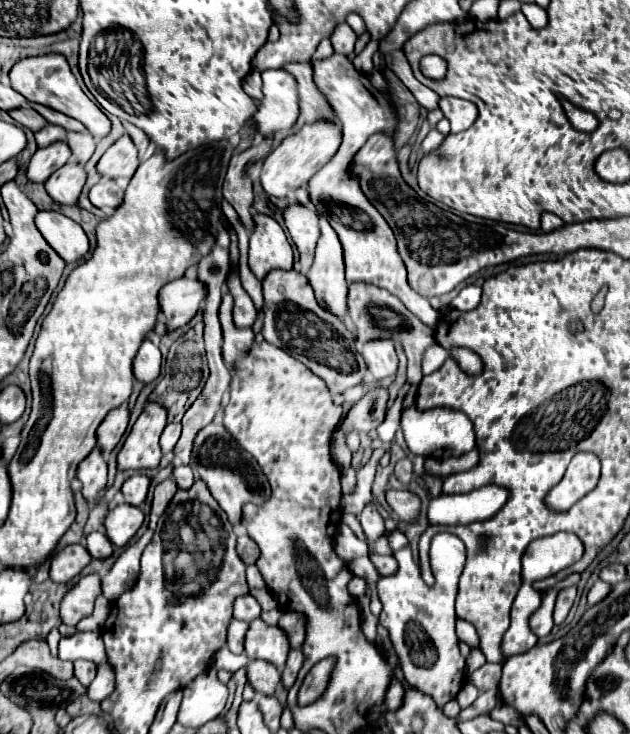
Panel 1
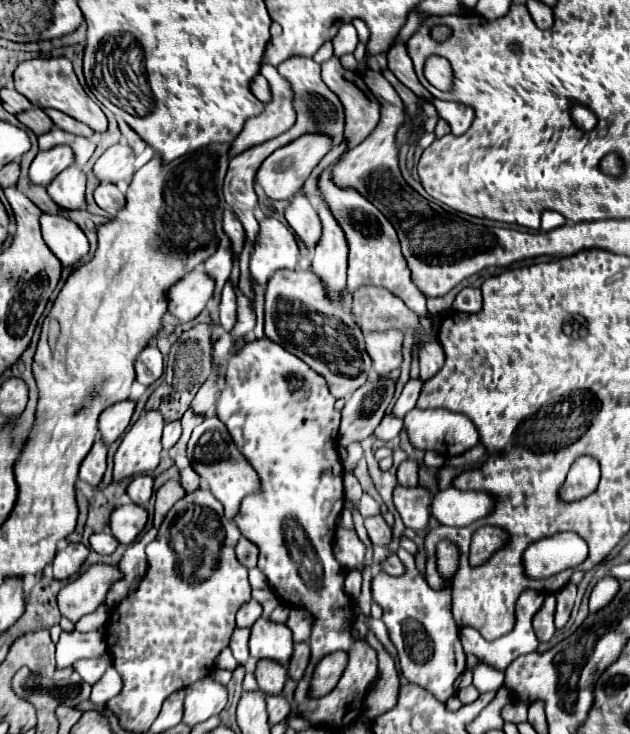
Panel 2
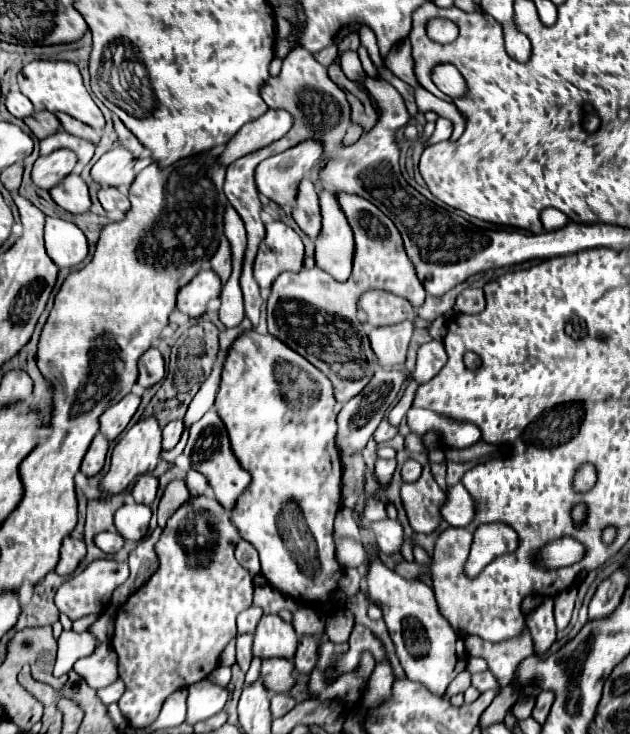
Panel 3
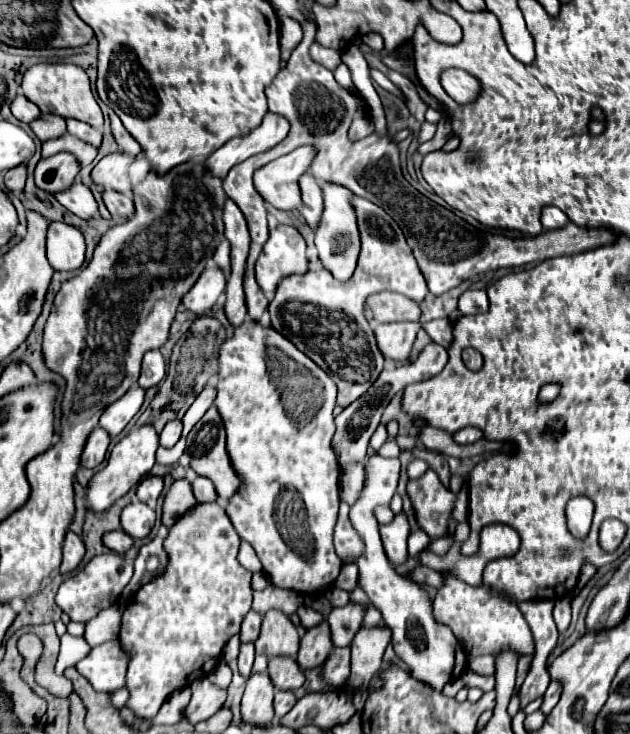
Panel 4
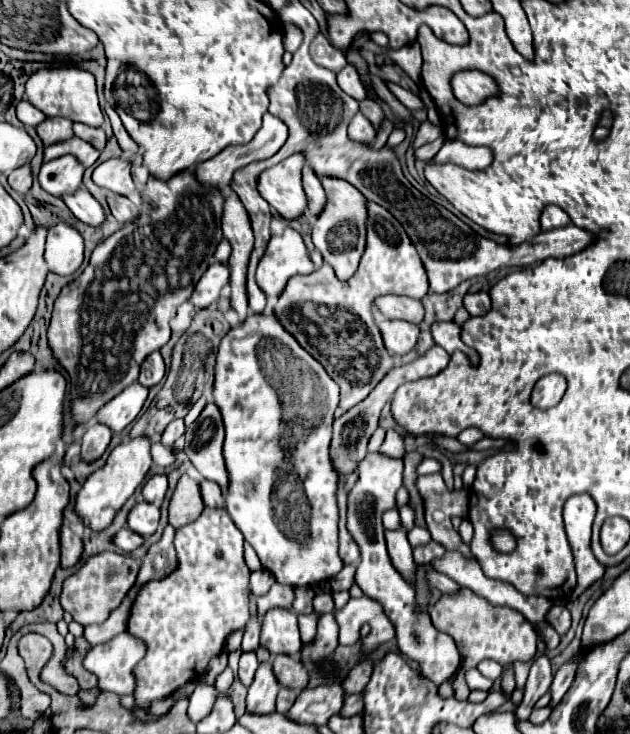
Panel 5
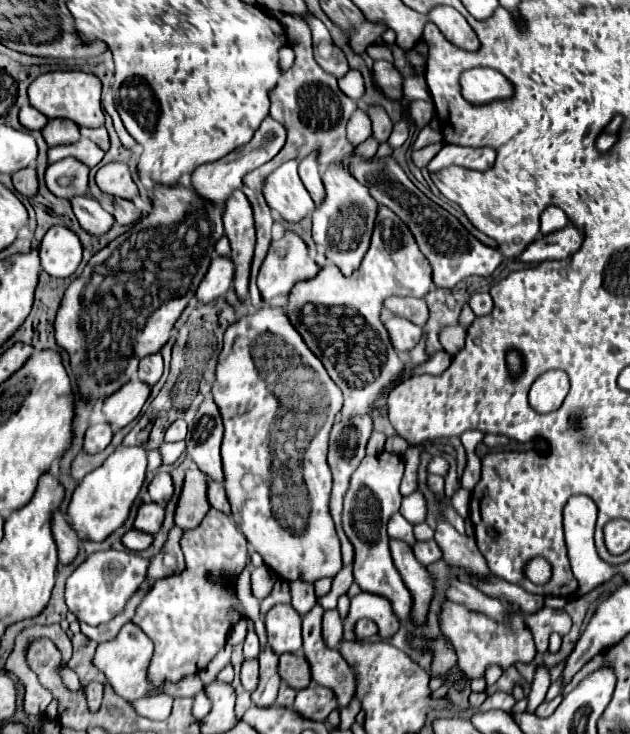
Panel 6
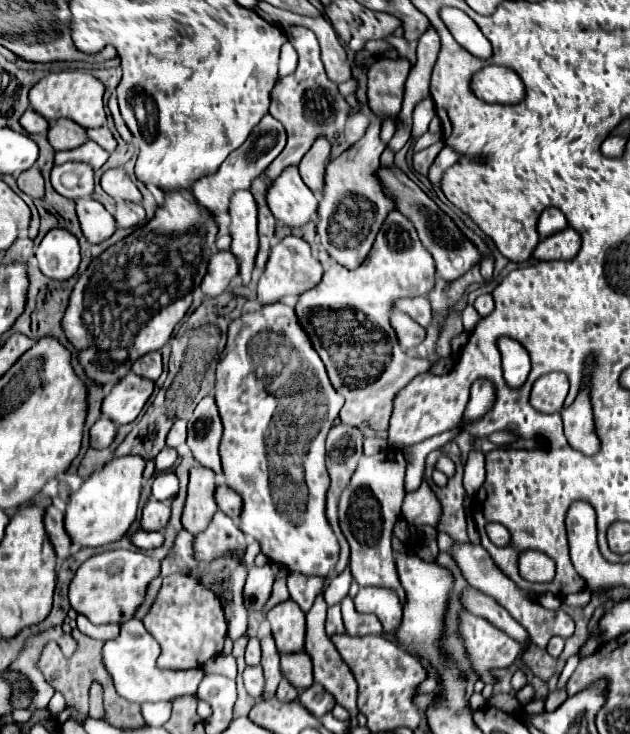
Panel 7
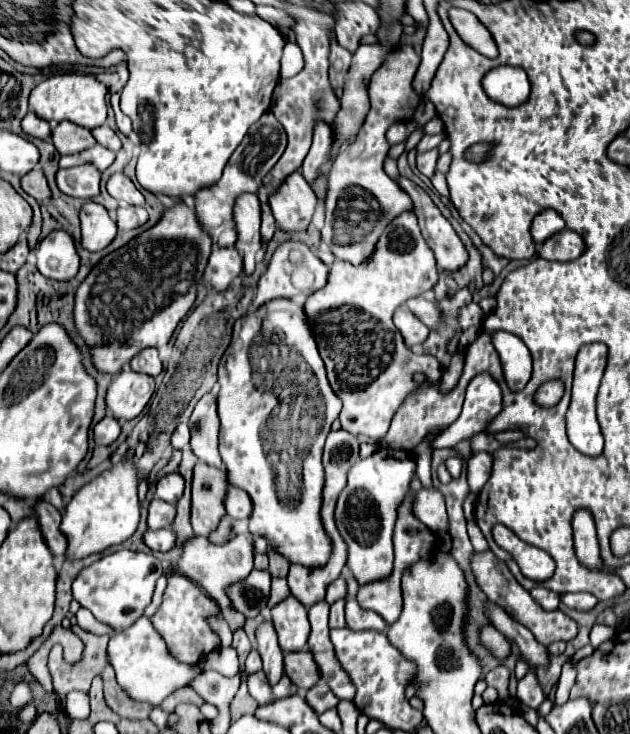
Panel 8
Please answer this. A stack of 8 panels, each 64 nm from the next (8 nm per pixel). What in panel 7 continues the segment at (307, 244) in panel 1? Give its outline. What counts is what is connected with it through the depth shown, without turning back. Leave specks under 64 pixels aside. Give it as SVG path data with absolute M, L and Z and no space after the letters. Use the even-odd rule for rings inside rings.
M318 138L314 142L314 146L308 150L308 154L302 158L302 162L298 164L300 168L300 176L304 180L304 184L314 192L322 192L324 186L324 170L328 164L328 156L330 156L330 144L324 138Z

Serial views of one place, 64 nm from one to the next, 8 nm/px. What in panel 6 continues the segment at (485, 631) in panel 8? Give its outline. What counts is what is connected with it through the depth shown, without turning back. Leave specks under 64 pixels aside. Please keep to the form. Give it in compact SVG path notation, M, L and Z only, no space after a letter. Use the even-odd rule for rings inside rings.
M446 600L442 604L438 622L442 634L454 644L460 670L470 678L484 676L488 664L496 664L506 670L516 662L528 664L536 656L532 632L528 630L528 626L524 626L524 616L520 614L508 612L508 622L496 622L492 618L484 618L484 614L476 614L476 610L468 610L466 606Z

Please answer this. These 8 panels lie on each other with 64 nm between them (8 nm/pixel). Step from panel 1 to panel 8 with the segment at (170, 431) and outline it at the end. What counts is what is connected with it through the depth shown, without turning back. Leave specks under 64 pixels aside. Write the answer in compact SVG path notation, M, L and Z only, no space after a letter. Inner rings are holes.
M180 423L172 434L172 446L178 450L189 443L190 429L186 423Z

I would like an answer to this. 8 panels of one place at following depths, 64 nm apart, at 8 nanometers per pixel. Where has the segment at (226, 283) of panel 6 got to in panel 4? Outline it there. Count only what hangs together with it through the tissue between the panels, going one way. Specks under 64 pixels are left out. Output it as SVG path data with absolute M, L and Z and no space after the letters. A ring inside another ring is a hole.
M208 266L204 274L200 274L192 290L184 294L182 298L184 308L196 316L206 314L214 306L218 296L224 292L224 284L226 284L226 276L222 274L222 270L218 270L216 266Z

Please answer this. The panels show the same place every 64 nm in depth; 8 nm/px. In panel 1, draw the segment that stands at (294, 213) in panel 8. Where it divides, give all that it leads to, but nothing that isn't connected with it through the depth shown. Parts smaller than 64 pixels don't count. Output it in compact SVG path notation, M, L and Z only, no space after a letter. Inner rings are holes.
M320 120L312 124L304 124L296 134L286 136L280 146L264 160L264 168L260 174L260 182L266 194L270 196L288 196L292 190L304 186L322 166L326 166L342 142L340 122L336 120Z

